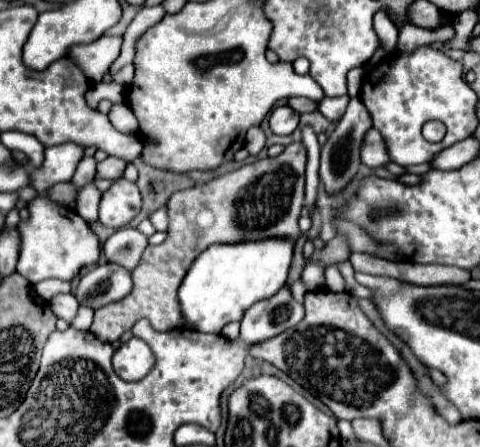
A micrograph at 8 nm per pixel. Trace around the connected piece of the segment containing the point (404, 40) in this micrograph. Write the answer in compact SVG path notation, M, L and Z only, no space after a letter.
M395 24L399 30L399 40L395 46L395 52L411 52L419 46L431 46L431 44L441 44L455 37L455 30L451 26L441 26L437 30L423 30L413 24Z

